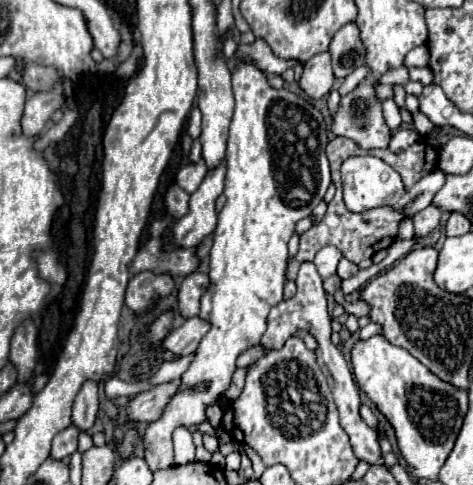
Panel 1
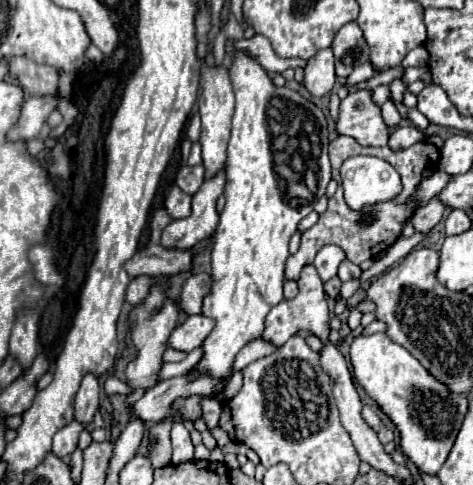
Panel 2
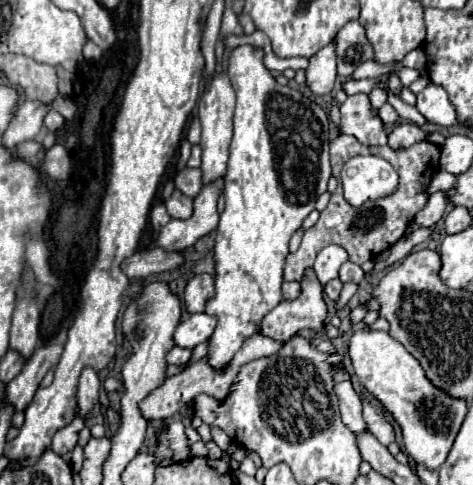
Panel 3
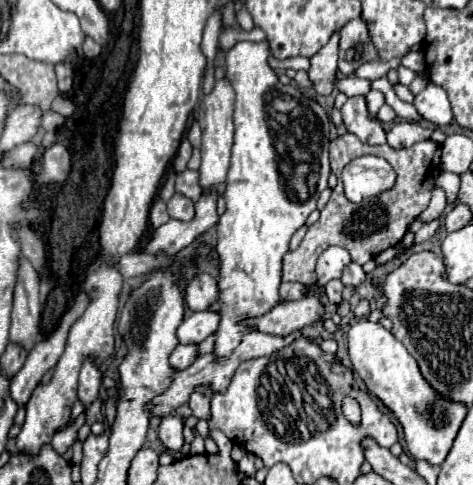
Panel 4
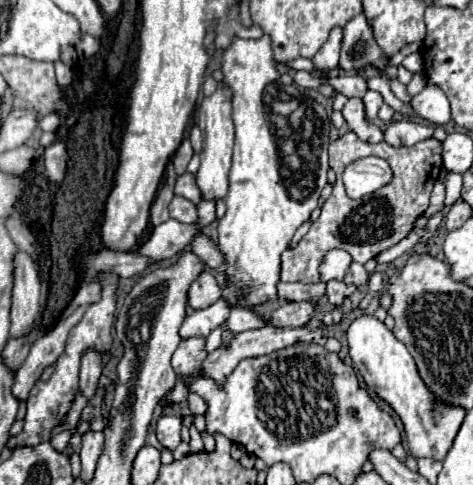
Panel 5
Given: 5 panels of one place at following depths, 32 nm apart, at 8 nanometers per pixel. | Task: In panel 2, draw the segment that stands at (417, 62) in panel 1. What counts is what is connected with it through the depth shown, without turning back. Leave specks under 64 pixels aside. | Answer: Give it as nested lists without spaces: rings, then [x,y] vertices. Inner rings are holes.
[[[418,46],[406,54],[402,66],[426,66],[426,62],[428,62],[428,52],[424,46]]]

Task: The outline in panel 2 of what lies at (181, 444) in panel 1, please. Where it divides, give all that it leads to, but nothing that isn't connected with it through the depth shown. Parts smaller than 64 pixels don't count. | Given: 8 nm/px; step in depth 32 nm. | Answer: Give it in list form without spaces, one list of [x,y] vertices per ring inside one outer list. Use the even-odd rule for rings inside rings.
[[[180,420],[176,424],[172,424],[170,440],[172,440],[172,450],[174,450],[174,456],[172,456],[174,464],[194,460],[194,446],[190,442],[190,434],[188,434],[188,430],[184,428],[184,424]]]

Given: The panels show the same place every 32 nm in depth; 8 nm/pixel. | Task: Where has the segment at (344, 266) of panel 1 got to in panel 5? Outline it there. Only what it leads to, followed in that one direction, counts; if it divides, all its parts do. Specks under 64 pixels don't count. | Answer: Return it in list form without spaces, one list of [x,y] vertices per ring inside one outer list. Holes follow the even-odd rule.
[[[353,262],[350,268],[350,274],[344,282],[347,284],[354,284],[356,287],[367,284],[369,274],[365,270],[364,265]]]

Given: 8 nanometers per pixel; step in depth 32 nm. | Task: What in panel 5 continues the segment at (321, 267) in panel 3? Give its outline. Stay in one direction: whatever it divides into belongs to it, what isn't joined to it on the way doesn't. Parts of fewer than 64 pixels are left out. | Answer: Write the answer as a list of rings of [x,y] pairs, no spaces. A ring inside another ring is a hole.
[[[330,250],[320,264],[320,278],[324,282],[330,282],[330,280],[344,282],[346,276],[350,274],[350,266],[352,266],[352,258],[348,252]]]

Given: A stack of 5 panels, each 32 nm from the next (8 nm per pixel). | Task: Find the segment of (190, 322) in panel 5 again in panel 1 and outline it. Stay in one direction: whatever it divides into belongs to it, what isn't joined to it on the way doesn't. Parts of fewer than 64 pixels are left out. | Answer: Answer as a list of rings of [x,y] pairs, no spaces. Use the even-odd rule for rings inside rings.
[[[198,316],[188,318],[180,328],[172,330],[164,340],[164,350],[172,350],[178,356],[186,356],[194,352],[200,340],[208,334],[208,320],[200,320]]]

